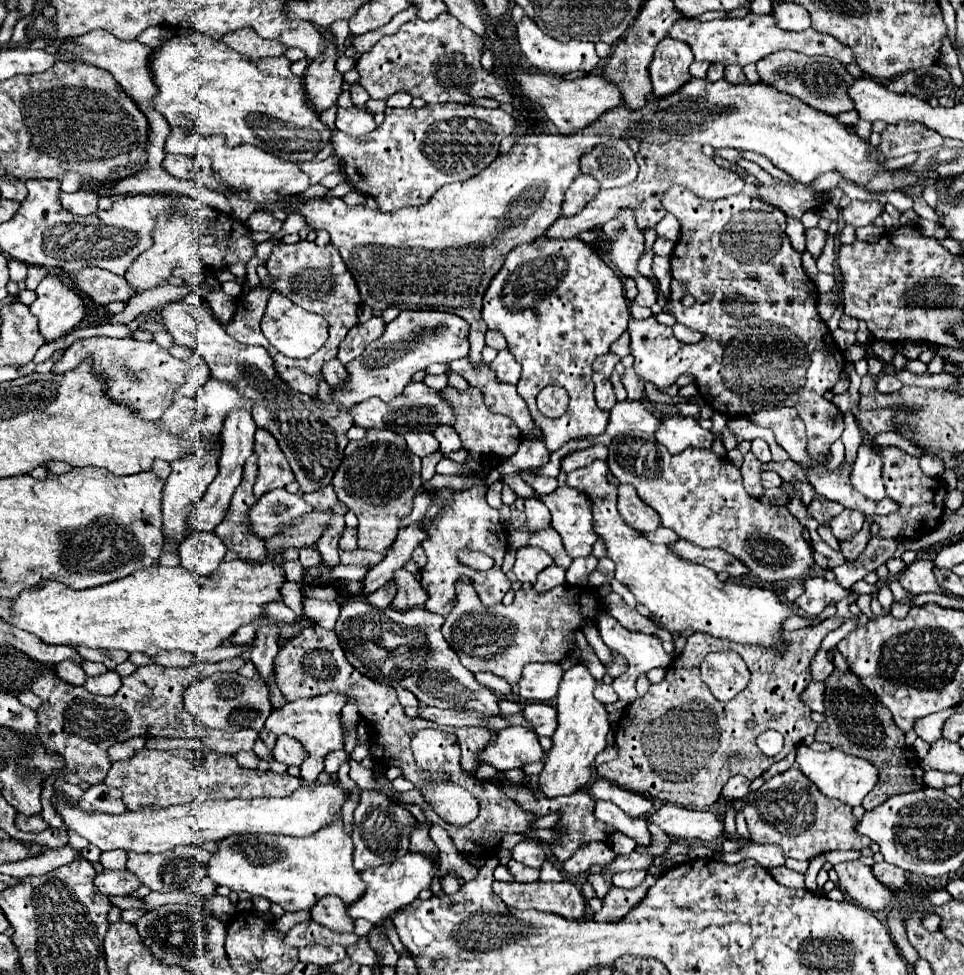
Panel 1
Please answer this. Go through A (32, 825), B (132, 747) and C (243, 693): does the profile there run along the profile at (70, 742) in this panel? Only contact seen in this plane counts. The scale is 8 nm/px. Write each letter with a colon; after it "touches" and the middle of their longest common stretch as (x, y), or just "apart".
A: apart
B: touches (122, 741)
C: touches (204, 724)

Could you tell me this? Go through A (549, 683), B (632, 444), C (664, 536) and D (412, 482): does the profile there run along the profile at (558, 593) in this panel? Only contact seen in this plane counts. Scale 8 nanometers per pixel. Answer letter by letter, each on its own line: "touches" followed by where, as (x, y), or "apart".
A: touches (534, 662)
B: apart
C: apart
D: apart

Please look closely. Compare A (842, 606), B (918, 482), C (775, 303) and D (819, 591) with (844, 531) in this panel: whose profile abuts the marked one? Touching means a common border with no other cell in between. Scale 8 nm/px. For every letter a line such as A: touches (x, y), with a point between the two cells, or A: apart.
A: apart
B: touches (854, 534)
C: touches (856, 509)
D: apart

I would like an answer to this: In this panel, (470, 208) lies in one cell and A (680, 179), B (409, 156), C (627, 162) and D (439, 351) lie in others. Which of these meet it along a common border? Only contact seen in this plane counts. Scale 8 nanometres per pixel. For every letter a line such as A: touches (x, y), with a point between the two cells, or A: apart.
A: touches (671, 140)
B: touches (439, 189)
C: touches (597, 147)
D: touches (448, 313)

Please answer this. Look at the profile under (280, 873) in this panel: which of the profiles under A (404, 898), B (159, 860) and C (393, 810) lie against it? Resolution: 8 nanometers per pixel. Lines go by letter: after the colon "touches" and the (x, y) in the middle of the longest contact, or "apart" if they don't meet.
A: touches (364, 892)
B: touches (207, 865)
C: touches (352, 854)

